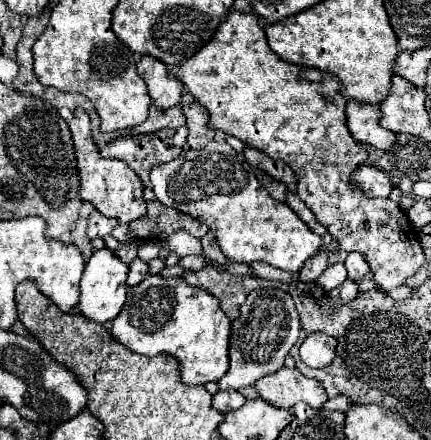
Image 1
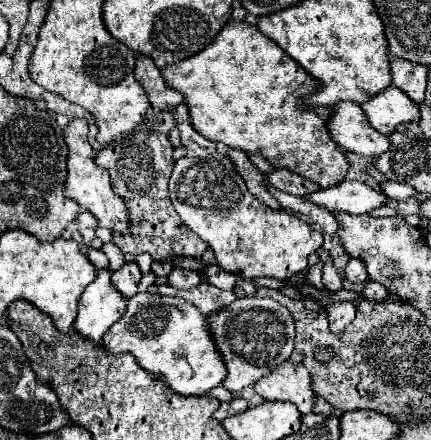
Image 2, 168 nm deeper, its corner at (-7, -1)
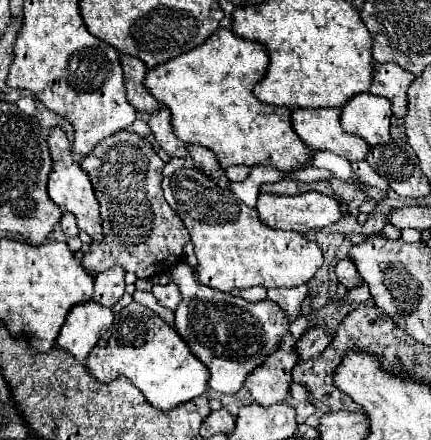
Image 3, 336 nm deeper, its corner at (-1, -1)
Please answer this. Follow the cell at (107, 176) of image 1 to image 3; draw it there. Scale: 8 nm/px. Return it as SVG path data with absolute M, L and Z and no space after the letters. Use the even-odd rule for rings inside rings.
M52 127L50 137L48 137L48 145L50 145L50 153L52 153L52 171L50 171L50 181L48 181L48 195L50 199L60 205L64 211L70 211L76 221L78 221L78 229L86 231L92 239L102 239L102 217L100 217L100 203L94 195L94 187L90 177L80 169L80 163L74 161L72 149L70 149L70 141L64 129L60 127Z

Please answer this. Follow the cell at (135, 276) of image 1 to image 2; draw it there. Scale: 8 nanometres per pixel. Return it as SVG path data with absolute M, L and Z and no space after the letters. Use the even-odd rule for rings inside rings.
M126 263L122 269L112 273L112 283L124 297L132 297L138 293L138 283L140 283L140 269L136 263Z

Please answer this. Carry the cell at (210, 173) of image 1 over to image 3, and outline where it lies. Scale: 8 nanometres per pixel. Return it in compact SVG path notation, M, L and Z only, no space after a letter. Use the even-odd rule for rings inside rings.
M186 161L186 165L176 171L174 175L164 177L162 181L164 197L168 205L182 217L194 249L198 257L198 281L202 285L208 285L218 291L232 291L232 289L246 289L254 285L262 287L296 287L314 277L318 267L322 265L322 251L316 241L310 241L306 235L280 231L264 225L264 221L258 217L258 211L244 205L232 191L220 189L202 169L194 165L194 161Z

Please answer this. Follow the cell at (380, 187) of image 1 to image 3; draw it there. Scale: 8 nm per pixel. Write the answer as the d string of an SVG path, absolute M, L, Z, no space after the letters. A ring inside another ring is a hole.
M308 191L308 193L292 195L292 197L260 193L256 209L262 215L262 221L266 221L266 225L276 227L276 229L290 229L290 231L298 231L298 233L304 233L308 229L322 229L322 227L334 225L344 217L344 209L342 209L340 199L332 197L332 195L318 193L318 191Z

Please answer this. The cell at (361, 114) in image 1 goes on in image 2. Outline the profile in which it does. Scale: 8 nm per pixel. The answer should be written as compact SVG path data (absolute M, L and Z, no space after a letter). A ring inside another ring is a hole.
M340 101L332 107L332 117L328 121L330 137L344 151L378 157L388 149L388 137L380 135L370 127L362 107L354 101Z

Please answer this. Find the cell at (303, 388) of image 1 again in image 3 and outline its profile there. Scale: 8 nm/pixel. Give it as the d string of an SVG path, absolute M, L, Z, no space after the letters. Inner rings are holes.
M304 315L292 321L286 339L282 339L282 349L278 349L274 357L268 357L246 379L246 387L250 389L250 395L258 405L288 401L290 385L292 385L292 367L298 361L298 355L292 351L292 347L302 337L306 327L308 327L308 319Z

